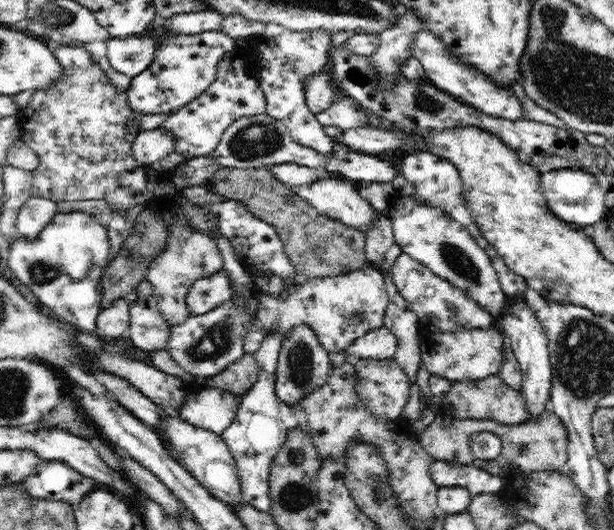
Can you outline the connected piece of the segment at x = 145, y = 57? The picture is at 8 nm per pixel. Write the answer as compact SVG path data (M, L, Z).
M154 34L132 35L126 38L111 36L106 40L107 60L114 70L130 78L145 71L154 60L158 40Z

